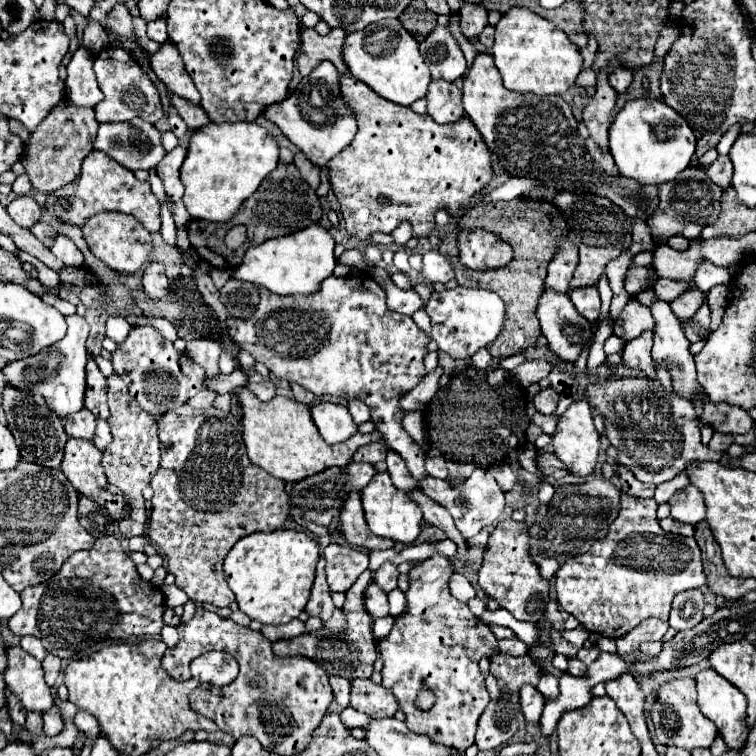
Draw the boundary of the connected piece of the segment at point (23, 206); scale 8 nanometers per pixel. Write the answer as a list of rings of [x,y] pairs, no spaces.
[[[18,196],[16,200],[12,200],[8,204],[8,214],[10,218],[20,224],[22,228],[32,228],[40,216],[42,216],[42,208],[36,204],[36,200],[32,196]]]

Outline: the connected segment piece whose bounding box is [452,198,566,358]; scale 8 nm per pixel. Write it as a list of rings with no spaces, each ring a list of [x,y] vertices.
[[[514,198],[508,202],[472,206],[460,218],[458,226],[452,232],[474,228],[504,232],[504,242],[508,242],[516,250],[516,260],[504,270],[500,270],[500,298],[506,304],[504,326],[500,336],[486,346],[494,358],[508,358],[534,346],[534,342],[540,336],[540,324],[536,320],[536,304],[540,300],[538,298],[540,292],[544,290],[546,266],[556,252],[556,240],[558,236],[566,234],[566,222],[560,218],[560,212],[552,202]]]

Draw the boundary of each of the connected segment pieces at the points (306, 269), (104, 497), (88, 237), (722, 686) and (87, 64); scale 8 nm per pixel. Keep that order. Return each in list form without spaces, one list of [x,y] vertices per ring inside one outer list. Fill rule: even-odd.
[[[312,224],[300,232],[294,232],[292,236],[272,238],[260,246],[248,248],[242,264],[232,272],[232,276],[256,286],[264,286],[266,290],[282,296],[314,294],[320,290],[322,280],[334,272],[334,266],[334,238],[326,228]]]
[[[70,438],[66,442],[60,470],[80,494],[98,500],[100,504],[104,504],[104,508],[108,508],[108,514],[114,520],[120,520],[124,498],[114,496],[106,490],[106,474],[100,460],[102,452],[90,440]]]
[[[102,212],[92,218],[82,226],[82,236],[88,242],[90,252],[102,260],[108,268],[124,274],[134,274],[148,266],[148,260],[152,260],[152,238],[150,232],[132,216],[120,214],[120,212]]]
[[[706,668],[696,676],[696,688],[700,712],[718,726],[728,748],[740,748],[748,738],[748,728],[744,724],[744,694],[712,668]]]
[[[78,48],[68,64],[68,78],[66,78],[66,94],[74,104],[96,106],[104,98],[92,66],[94,66],[94,54],[86,48]]]

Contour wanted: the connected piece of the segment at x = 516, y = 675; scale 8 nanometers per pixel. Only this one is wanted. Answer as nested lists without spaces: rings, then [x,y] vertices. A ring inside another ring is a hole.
[[[498,654],[490,658],[490,674],[502,680],[510,692],[518,692],[518,688],[524,684],[536,686],[542,670],[530,654],[524,656]]]

